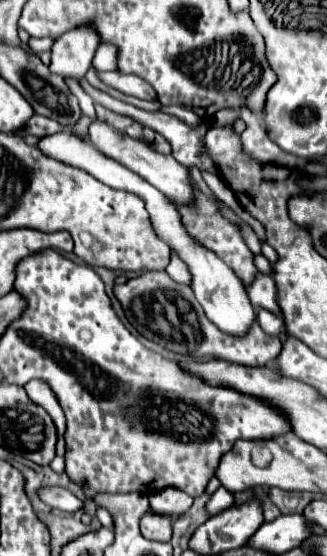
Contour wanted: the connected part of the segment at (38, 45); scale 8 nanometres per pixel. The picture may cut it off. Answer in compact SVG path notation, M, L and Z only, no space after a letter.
M29 37L27 45L33 53L41 53L41 51L49 51L51 49L51 39L37 39L37 37Z

